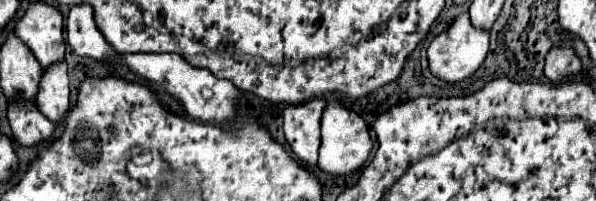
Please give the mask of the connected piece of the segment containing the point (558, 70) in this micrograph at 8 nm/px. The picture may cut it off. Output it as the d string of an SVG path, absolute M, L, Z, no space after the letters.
M552 48L546 54L546 68L544 68L544 76L558 84L562 80L566 80L568 76L580 72L580 60L576 58L572 48Z

